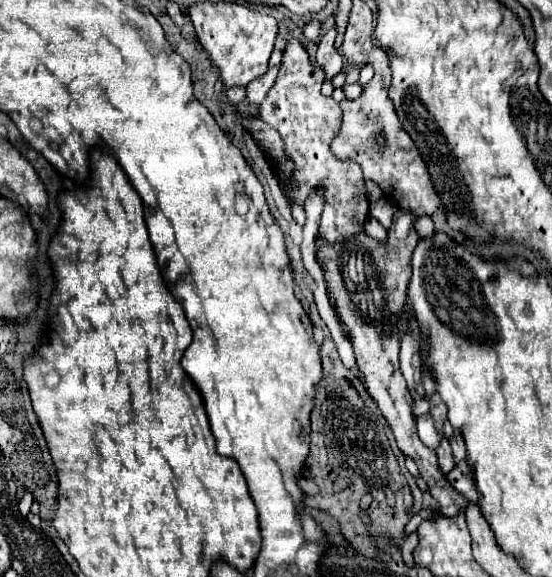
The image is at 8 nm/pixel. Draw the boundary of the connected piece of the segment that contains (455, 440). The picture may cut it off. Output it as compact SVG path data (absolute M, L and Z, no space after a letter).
M455 428L455 432L449 438L449 442L451 442L451 448L453 448L455 462L461 462L467 456L467 450L465 450L465 442L463 442L463 436L461 436L461 430L459 428Z

